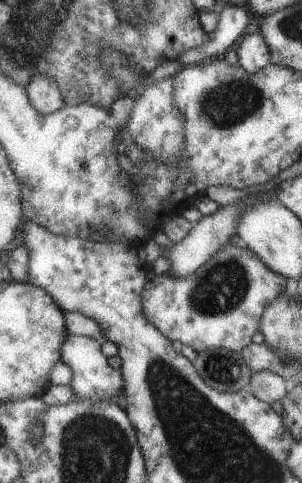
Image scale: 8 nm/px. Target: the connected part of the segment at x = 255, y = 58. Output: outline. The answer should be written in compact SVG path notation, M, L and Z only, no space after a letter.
M256 29L246 33L235 45L235 50L238 55L239 67L247 73L260 72L270 64L268 45L260 31Z

